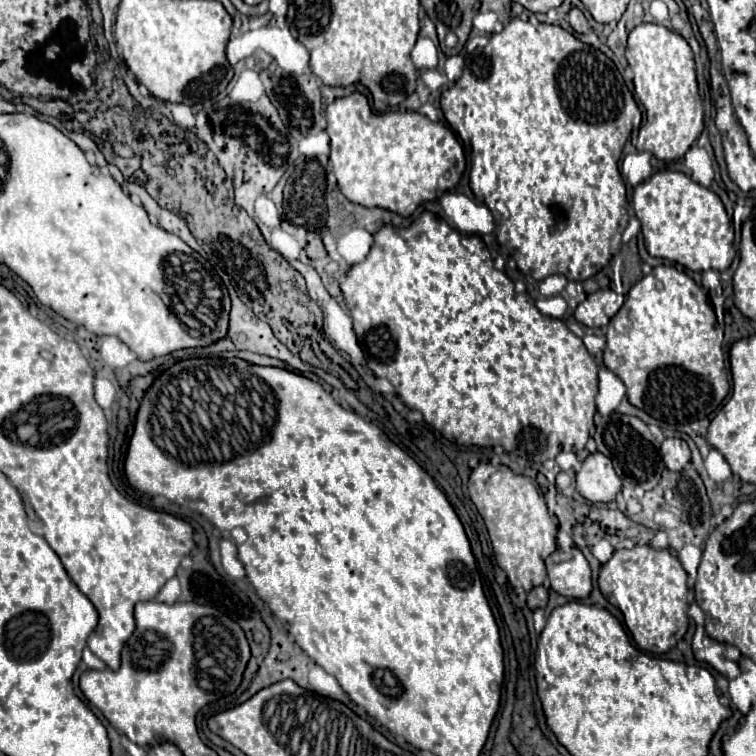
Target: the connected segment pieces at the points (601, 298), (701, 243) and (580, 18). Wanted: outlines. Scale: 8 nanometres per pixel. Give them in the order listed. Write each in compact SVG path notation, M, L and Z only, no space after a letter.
M597 290L587 296L585 302L581 302L575 308L577 322L589 326L589 328L603 328L609 324L609 320L617 314L617 310L623 304L623 296L615 294L613 290Z
M665 170L641 182L633 190L633 208L651 256L675 262L693 272L711 268L723 272L731 266L735 258L734 229L721 198L683 172Z
M573 8L573 10L569 12L569 24L571 24L571 28L573 28L577 34L589 32L589 22L587 22L585 14L583 14L579 8Z

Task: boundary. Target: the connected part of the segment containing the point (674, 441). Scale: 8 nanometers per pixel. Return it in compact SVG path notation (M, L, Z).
M665 438L661 446L663 462L671 472L681 472L691 462L691 450L681 438Z

